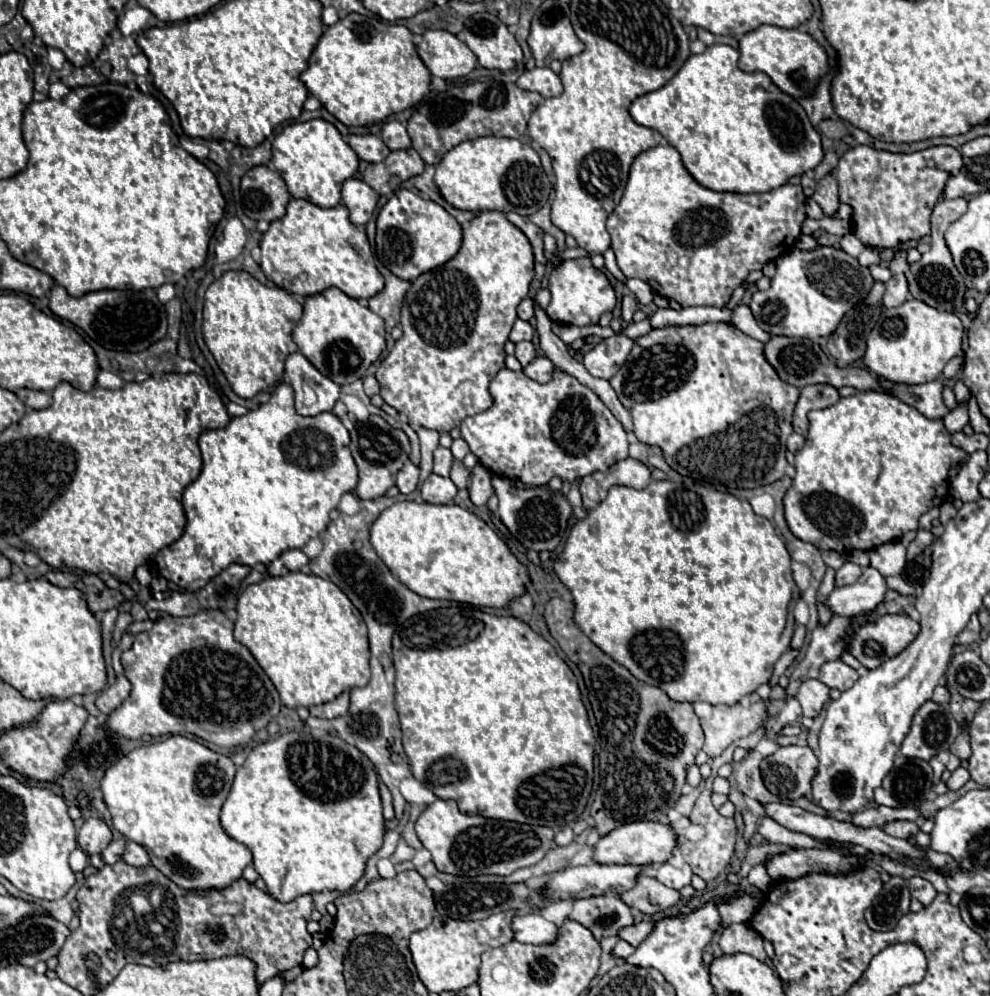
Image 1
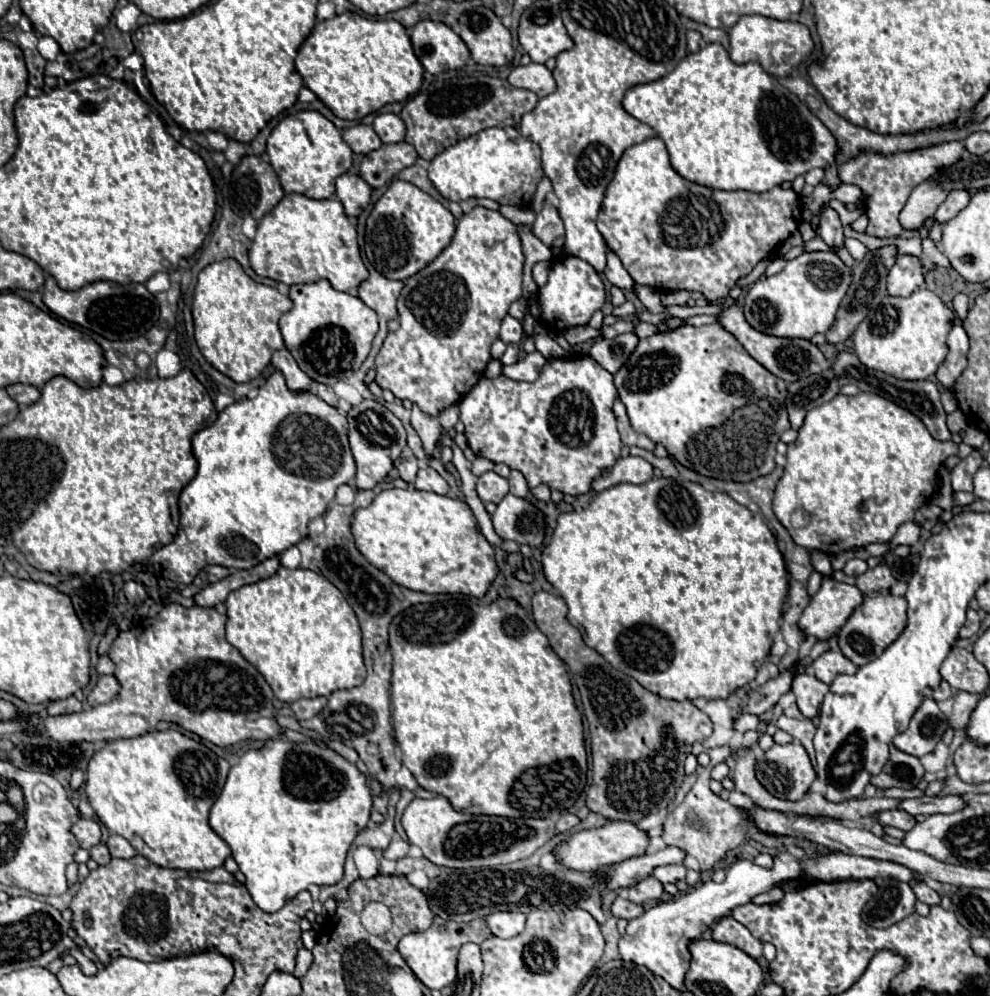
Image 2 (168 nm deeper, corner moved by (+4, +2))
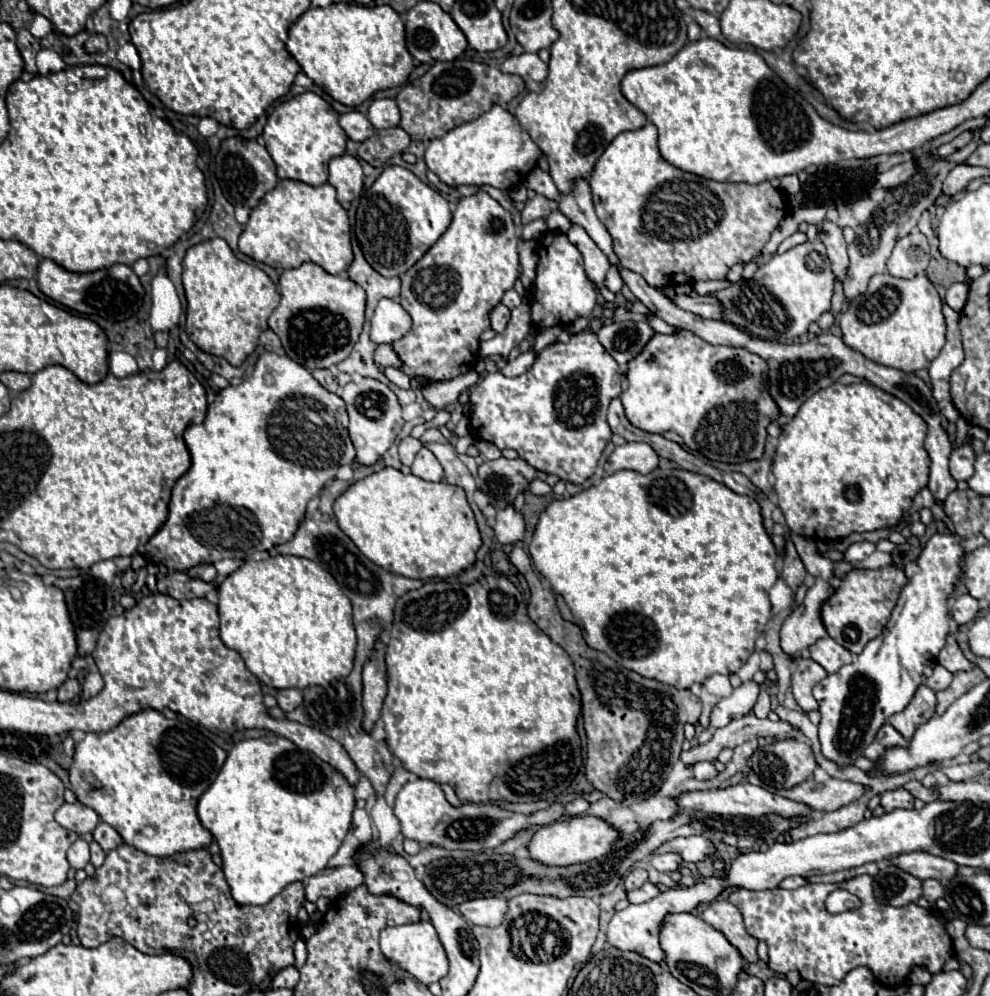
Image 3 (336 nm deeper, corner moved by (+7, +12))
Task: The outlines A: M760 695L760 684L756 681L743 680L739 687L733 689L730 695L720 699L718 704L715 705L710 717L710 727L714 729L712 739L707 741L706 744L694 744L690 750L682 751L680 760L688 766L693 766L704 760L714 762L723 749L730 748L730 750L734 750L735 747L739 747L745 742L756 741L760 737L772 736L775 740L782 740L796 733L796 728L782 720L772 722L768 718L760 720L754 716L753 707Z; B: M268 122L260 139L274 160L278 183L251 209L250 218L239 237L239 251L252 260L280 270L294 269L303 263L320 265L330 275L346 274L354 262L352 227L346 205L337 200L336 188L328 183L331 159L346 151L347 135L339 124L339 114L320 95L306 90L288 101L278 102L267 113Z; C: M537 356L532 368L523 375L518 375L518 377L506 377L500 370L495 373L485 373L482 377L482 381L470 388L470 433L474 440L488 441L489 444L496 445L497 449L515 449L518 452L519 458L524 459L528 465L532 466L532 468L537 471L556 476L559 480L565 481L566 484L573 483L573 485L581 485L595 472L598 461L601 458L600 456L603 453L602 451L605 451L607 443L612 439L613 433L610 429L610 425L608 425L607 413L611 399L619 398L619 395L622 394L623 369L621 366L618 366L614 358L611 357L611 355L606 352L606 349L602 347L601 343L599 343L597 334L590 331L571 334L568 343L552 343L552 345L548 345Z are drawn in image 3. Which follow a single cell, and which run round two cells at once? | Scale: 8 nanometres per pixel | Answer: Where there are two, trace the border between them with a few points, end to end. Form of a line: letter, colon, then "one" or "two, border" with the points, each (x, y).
A: two, border (752, 712), (732, 718), (723, 726), (714, 729)
B: two, border (279, 180), (281, 178), (292, 178), (313, 186), (327, 182)
C: one

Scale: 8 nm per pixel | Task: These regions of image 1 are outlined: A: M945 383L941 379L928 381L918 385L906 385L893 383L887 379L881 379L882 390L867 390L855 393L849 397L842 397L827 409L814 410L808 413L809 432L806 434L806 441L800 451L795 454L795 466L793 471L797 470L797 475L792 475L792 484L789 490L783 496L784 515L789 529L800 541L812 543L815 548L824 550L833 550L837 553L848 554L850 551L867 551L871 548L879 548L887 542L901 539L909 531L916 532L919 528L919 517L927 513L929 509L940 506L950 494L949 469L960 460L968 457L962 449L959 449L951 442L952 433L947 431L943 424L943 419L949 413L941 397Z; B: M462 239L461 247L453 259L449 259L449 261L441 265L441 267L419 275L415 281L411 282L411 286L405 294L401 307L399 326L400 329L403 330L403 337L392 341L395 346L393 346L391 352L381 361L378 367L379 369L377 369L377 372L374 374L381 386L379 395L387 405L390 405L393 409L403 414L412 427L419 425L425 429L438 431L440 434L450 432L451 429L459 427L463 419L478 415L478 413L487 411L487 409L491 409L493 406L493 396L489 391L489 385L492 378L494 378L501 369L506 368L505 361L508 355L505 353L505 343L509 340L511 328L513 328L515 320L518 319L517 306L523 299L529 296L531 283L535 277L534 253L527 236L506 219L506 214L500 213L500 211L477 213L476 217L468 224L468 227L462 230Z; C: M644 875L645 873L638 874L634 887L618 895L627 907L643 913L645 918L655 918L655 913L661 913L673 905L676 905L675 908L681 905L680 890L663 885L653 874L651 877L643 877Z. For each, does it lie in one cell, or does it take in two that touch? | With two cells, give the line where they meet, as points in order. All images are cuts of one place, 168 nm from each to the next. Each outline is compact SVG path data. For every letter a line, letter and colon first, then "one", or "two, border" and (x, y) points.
A: two, border (882, 390), (889, 392), (916, 408), (928, 418), (942, 419)
B: one
C: one

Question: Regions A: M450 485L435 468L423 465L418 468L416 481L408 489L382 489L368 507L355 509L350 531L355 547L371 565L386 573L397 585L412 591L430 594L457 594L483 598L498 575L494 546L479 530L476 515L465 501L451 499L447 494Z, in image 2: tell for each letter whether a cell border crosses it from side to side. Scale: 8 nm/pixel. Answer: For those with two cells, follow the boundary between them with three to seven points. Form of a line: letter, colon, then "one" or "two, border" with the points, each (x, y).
A: two, border (412, 486), (421, 490), (432, 490), (446, 496)

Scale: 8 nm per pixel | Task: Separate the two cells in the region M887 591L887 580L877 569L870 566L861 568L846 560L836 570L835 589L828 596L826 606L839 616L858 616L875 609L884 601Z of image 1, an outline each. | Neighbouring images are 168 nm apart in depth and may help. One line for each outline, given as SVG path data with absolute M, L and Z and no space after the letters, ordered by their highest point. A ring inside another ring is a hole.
M846 560L844 565L836 570L835 587L853 585L859 580L860 575L862 575L862 568L856 563L850 563L849 560Z
M867 566L862 568L862 575L855 584L835 587L826 600L826 606L839 616L858 616L875 609L884 601L887 591L886 578L877 569Z

